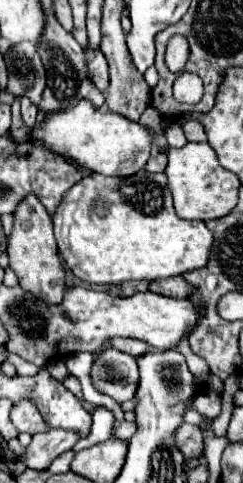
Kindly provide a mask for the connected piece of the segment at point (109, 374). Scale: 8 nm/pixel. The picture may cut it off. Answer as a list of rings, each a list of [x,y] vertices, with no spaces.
[[[106,348],[96,354],[96,360],[90,370],[90,378],[92,378],[92,384],[98,392],[108,394],[118,404],[122,404],[122,402],[134,398],[134,388],[138,386],[138,366],[134,364],[134,356],[130,358],[124,352],[118,352],[114,348]]]

